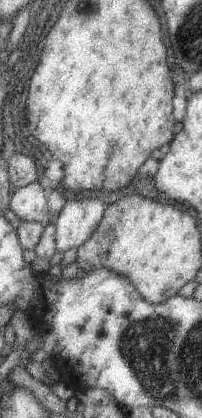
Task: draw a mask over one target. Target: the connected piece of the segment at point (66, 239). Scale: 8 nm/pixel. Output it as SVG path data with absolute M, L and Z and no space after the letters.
M68 198L57 216L57 251L83 246L100 226L108 206L98 198Z

